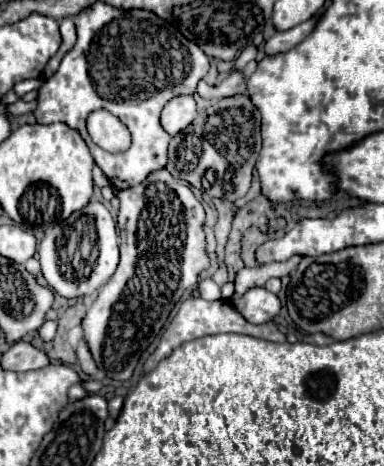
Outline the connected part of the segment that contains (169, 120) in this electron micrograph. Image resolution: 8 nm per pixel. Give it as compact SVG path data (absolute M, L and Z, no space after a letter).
M179 95L179 97L173 97L165 109L163 109L163 115L161 115L161 125L167 133L175 135L179 131L183 131L197 115L197 109L195 109L195 97L193 95Z

